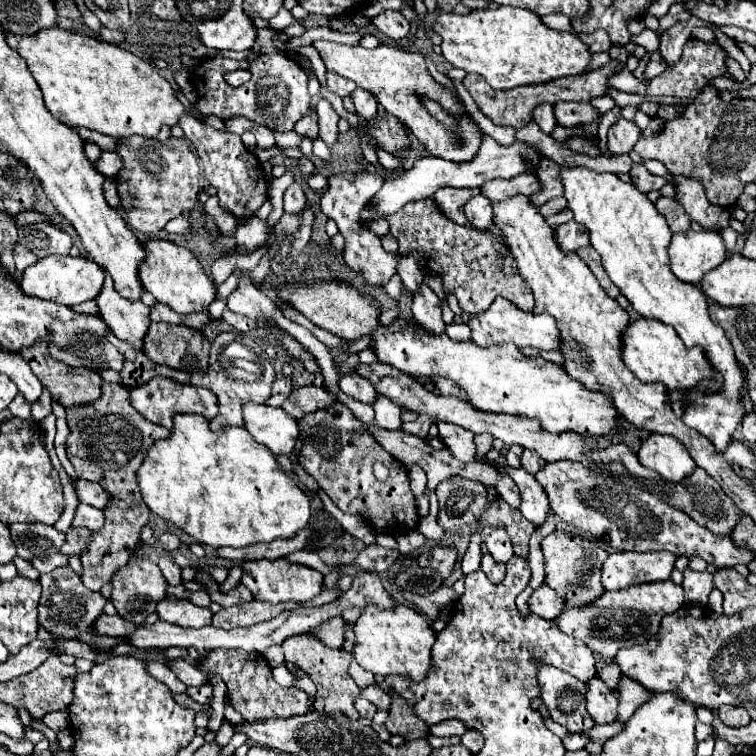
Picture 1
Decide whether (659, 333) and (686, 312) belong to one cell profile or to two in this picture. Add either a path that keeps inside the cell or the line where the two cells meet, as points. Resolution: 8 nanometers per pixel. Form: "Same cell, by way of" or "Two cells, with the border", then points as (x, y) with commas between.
Two cells, with the border (641, 317), (659, 320), (671, 326), (688, 348), (699, 347), (701, 351), (704, 351), (705, 359), (710, 363)

